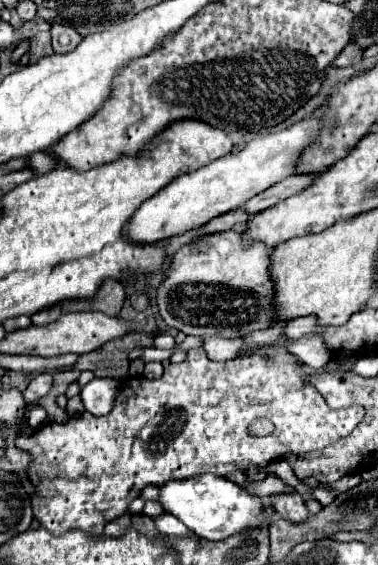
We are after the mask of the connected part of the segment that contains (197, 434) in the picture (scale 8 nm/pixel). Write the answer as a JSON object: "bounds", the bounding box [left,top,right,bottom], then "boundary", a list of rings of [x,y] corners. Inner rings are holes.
{"bounds":[16,343,362,535],"boundary":[[[284,343],[256,349],[252,355],[238,357],[232,361],[216,363],[198,349],[190,349],[182,363],[170,363],[160,379],[130,377],[124,380],[116,409],[104,417],[82,413],[66,423],[46,423],[30,437],[18,435],[16,449],[30,455],[28,479],[34,485],[32,513],[34,519],[50,533],[62,535],[70,529],[84,533],[104,531],[104,525],[126,515],[130,503],[148,485],[160,487],[168,481],[180,481],[196,477],[200,473],[226,475],[230,471],[246,471],[250,467],[266,467],[270,461],[286,453],[308,453],[318,451],[334,441],[348,437],[354,427],[362,421],[362,407],[328,409],[324,397],[304,383],[306,373],[292,353],[286,351]],[[254,419],[270,419],[274,431],[266,437],[248,435],[248,425]]]}

